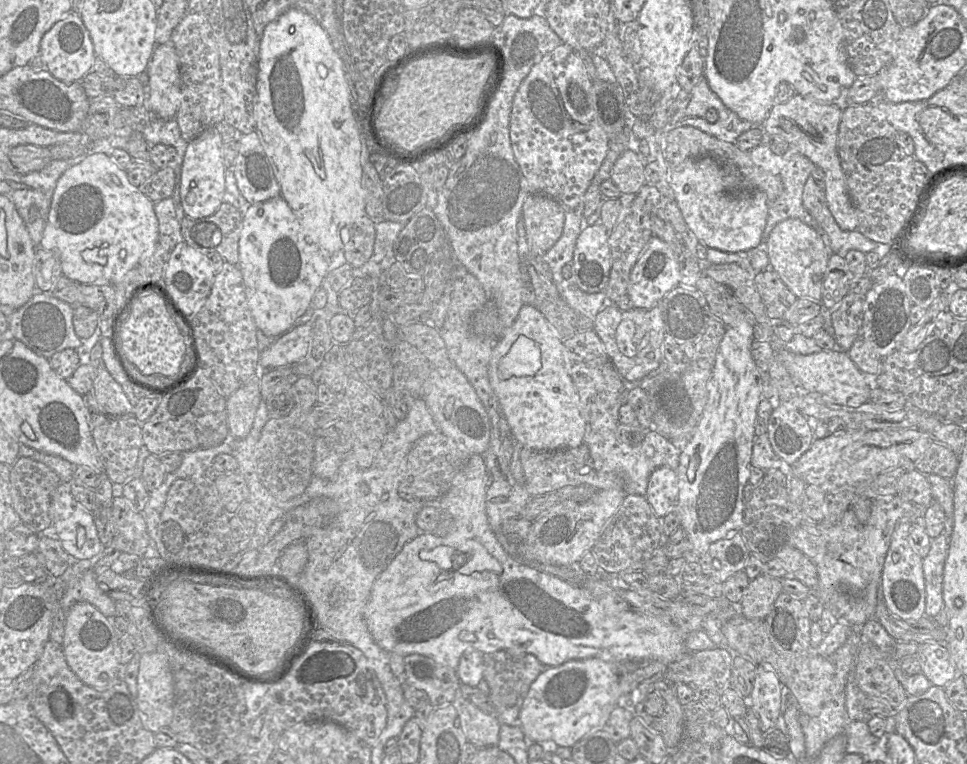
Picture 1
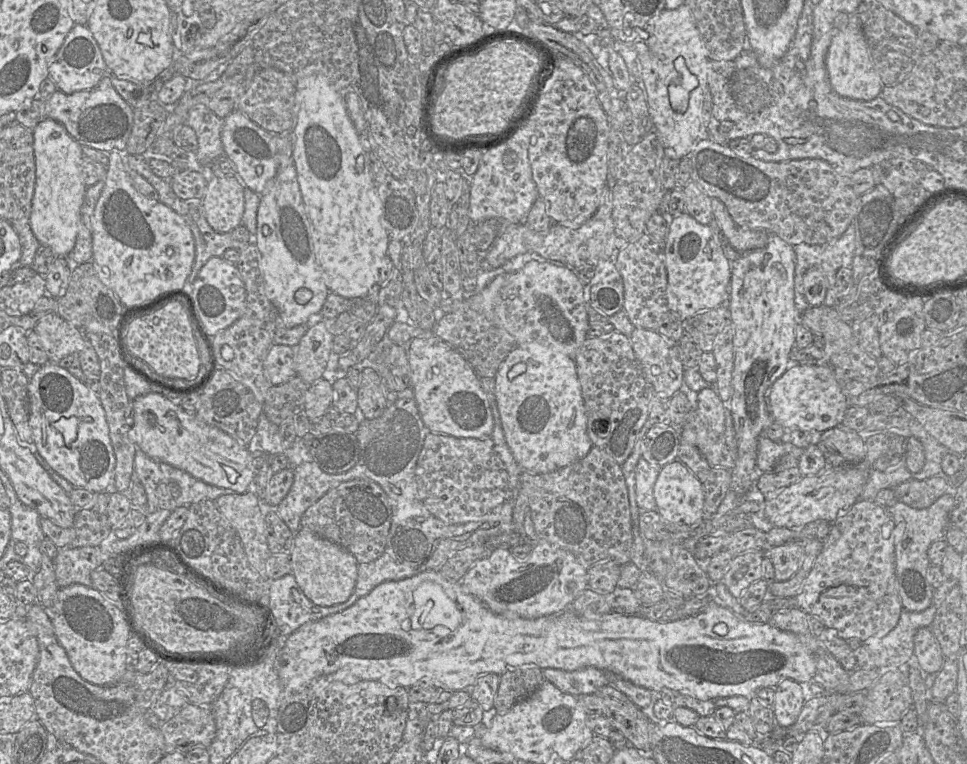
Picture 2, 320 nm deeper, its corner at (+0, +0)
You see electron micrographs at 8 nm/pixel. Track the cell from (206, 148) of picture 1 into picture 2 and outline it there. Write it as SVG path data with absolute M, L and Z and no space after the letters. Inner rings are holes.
M209 175L201 203L215 231L226 233L242 224L244 190L234 177Z

